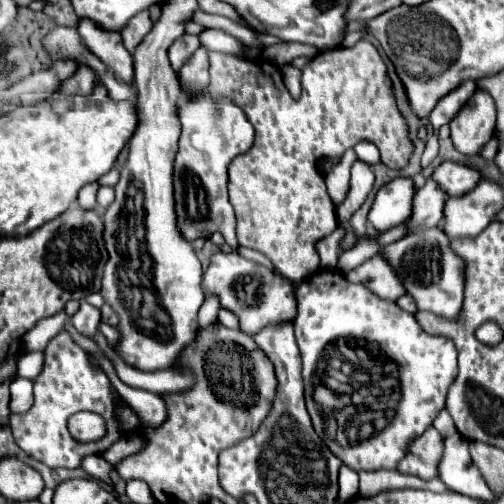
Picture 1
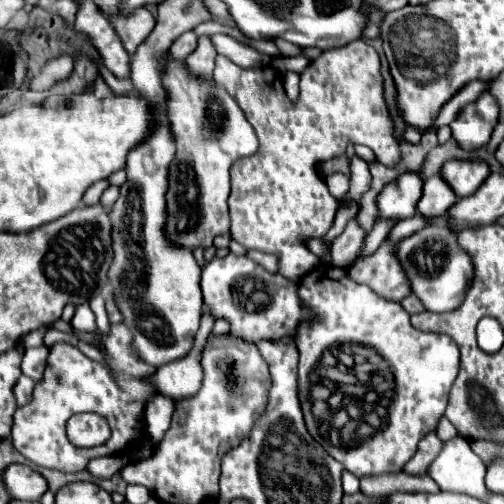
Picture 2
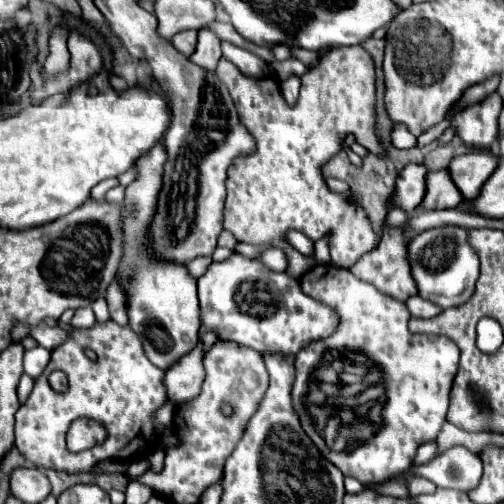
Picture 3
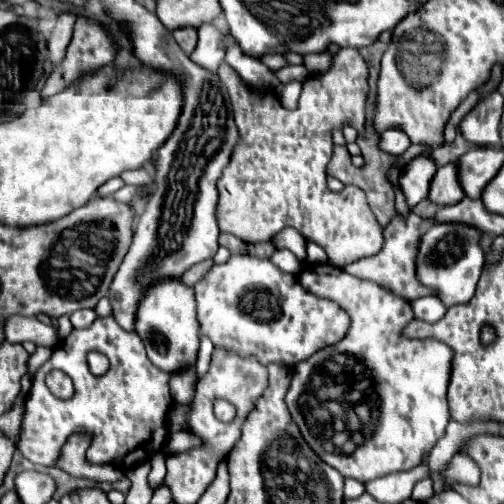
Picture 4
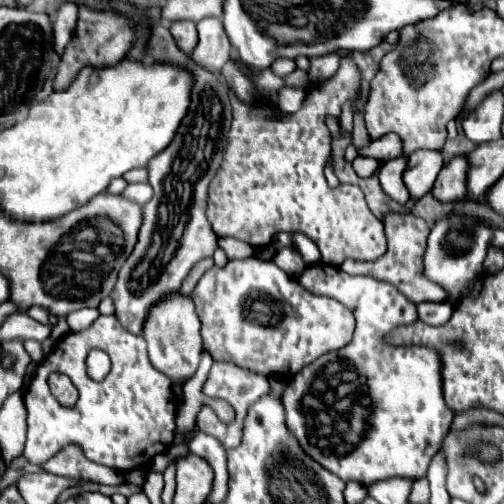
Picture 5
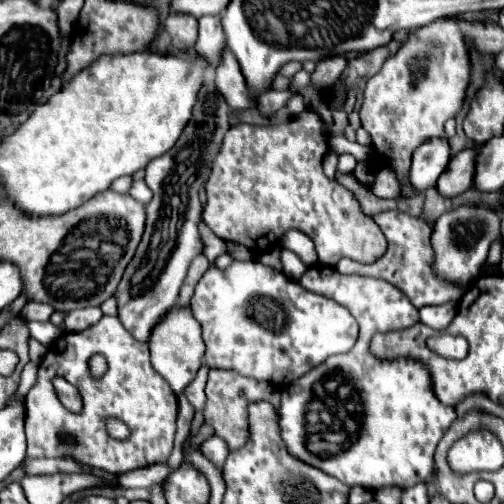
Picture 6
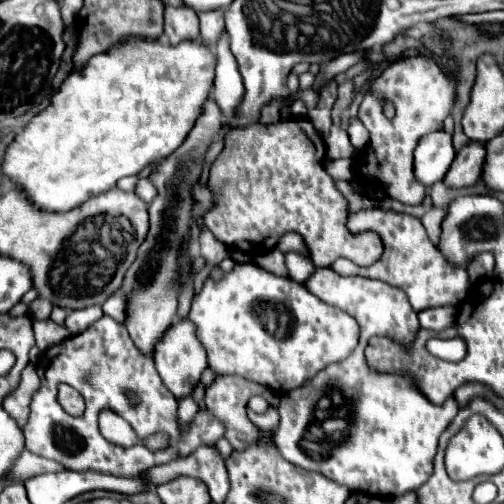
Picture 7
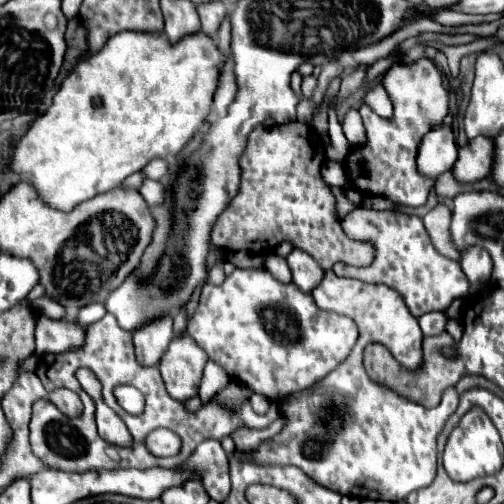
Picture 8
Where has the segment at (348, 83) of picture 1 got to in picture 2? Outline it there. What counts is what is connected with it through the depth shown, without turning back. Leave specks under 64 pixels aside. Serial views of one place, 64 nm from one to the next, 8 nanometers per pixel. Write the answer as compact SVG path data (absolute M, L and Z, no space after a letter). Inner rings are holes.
M356 40L352 44L346 44L342 48L332 48L322 52L300 74L300 94L296 102L288 100L280 74L270 66L262 68L240 68L226 56L216 56L216 68L214 68L214 80L220 84L244 110L248 122L256 128L256 136L260 140L260 148L256 154L240 158L230 168L230 218L232 218L232 238L242 244L244 248L254 248L260 252L276 254L280 274L288 280L300 282L306 272L312 272L316 264L320 264L320 258L314 256L306 248L306 238L322 238L330 230L338 200L334 200L326 188L324 176L322 176L322 162L342 156L346 152L346 146L352 144L364 144L370 146L380 164L396 166L400 162L400 138L394 132L394 120L390 116L388 104L384 100L384 78L380 72L380 56L378 52L366 44L364 40Z

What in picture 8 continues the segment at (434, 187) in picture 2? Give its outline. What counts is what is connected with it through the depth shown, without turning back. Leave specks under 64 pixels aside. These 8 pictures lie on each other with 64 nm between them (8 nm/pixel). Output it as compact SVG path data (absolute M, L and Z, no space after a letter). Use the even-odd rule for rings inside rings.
M478 136L470 140L464 148L458 150L458 160L452 168L454 180L462 184L472 184L486 178L490 174L492 156L494 156L494 146L490 138Z

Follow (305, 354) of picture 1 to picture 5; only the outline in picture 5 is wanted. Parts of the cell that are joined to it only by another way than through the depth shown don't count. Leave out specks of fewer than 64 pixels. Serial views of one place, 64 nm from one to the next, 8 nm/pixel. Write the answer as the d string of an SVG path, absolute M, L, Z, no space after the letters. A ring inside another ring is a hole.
M312 264L298 280L308 292L334 298L350 308L356 318L356 330L350 344L338 352L320 356L290 378L282 396L286 426L290 426L290 432L298 438L308 456L340 476L344 482L354 480L368 486L376 480L386 480L392 476L406 476L414 480L424 478L430 458L450 432L450 422L454 418L454 412L446 406L442 394L442 356L438 350L428 346L392 348L384 342L384 336L388 336L392 328L416 320L416 304L412 304L388 282L372 280L368 276L350 276L330 264Z

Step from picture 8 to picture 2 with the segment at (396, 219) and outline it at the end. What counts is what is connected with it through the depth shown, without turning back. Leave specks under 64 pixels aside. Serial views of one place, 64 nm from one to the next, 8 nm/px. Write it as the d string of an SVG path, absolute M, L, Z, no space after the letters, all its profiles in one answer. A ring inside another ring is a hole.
M384 240L376 254L358 260L348 274L360 284L368 284L378 296L400 302L410 294L410 282L394 256L394 244Z

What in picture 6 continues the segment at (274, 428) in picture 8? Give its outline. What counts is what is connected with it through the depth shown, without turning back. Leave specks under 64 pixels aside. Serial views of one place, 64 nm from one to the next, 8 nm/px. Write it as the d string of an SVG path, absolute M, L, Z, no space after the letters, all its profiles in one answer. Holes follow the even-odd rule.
M210 370L208 384L206 384L206 408L204 408L204 424L208 424L226 444L228 448L240 448L246 442L248 436L248 404L256 400L268 400L274 406L280 404L280 392L274 386L268 386L262 380L252 380L246 376L240 376L238 372L230 370Z

